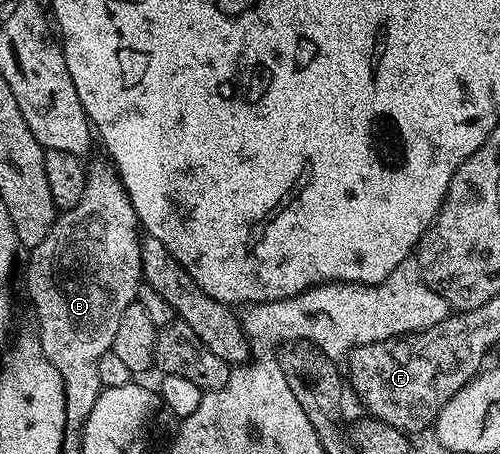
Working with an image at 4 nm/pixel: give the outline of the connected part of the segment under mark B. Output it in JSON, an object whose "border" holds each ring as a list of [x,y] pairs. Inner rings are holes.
{"border":[[[105,163],[105,165],[90,166],[85,195],[81,195],[81,203],[77,203],[77,207],[72,209],[62,210],[56,216],[49,235],[45,235],[45,239],[41,239],[41,243],[37,243],[37,247],[30,250],[31,262],[27,265],[27,293],[31,296],[32,303],[35,304],[35,317],[39,320],[39,326],[37,326],[39,342],[43,348],[43,354],[49,359],[49,363],[53,363],[53,367],[57,367],[57,371],[61,371],[61,379],[67,396],[68,426],[81,427],[85,423],[89,411],[93,411],[93,403],[97,403],[97,395],[101,388],[99,376],[97,375],[97,363],[101,363],[101,355],[112,352],[117,327],[121,324],[121,315],[125,315],[125,307],[136,304],[139,287],[143,281],[142,247],[140,242],[141,224],[138,214],[135,213],[135,207],[131,202],[130,195],[124,189],[118,173],[113,171],[110,164]]]}

